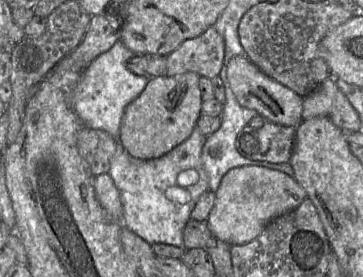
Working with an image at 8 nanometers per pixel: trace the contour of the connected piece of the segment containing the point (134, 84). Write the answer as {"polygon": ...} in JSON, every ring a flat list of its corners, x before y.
{"polygon":[[118,40,81,72,80,80,71,96,71,107,83,124,103,130,117,141,126,106,142,93,151,79,128,70,127,63,133,56,135,54]]}

